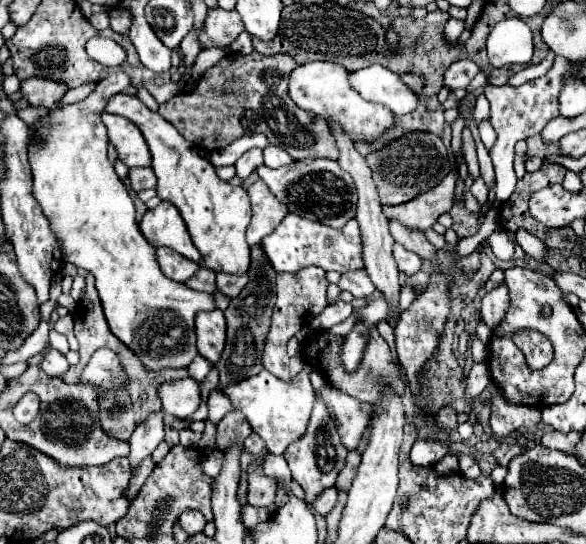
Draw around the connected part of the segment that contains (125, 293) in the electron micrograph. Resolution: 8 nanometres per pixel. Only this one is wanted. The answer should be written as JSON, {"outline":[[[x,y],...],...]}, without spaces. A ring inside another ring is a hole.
{"outline":[[[111,73],[87,99],[57,107],[29,127],[33,195],[59,237],[63,257],[95,275],[95,287],[113,335],[137,351],[145,367],[181,369],[189,367],[197,355],[193,345],[195,313],[213,311],[215,295],[193,291],[161,273],[153,259],[155,247],[137,225],[131,195],[107,161],[109,139],[99,117],[107,97],[125,91],[127,85],[125,73]]]}

